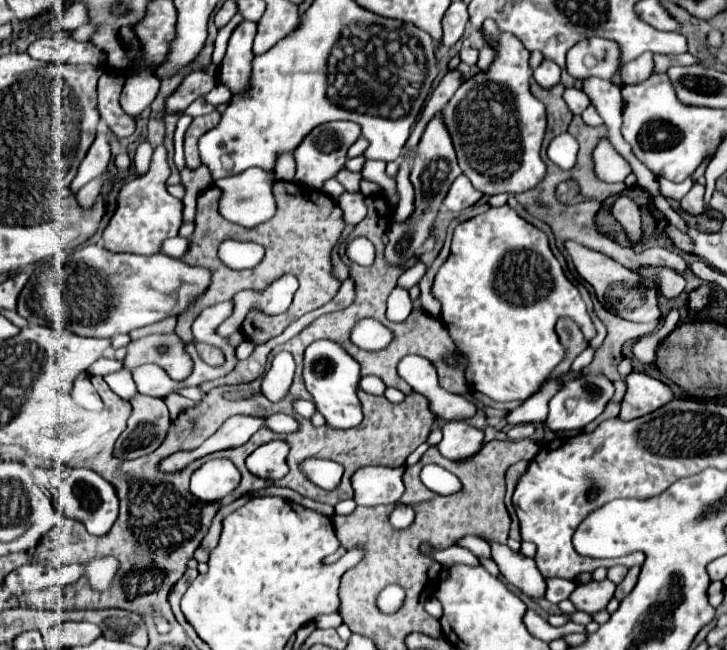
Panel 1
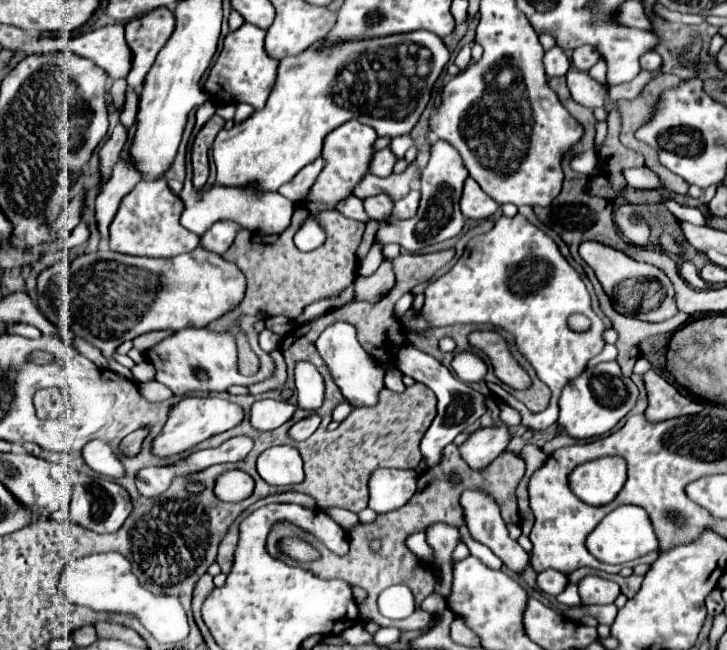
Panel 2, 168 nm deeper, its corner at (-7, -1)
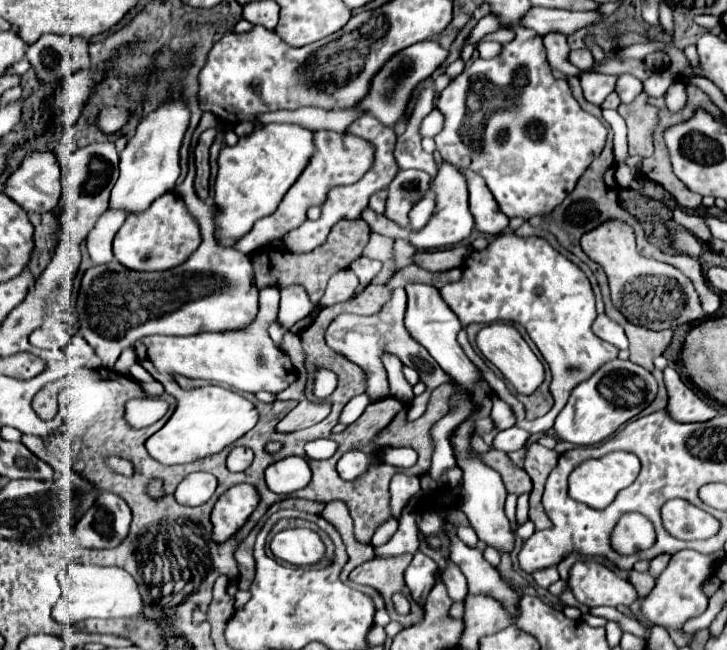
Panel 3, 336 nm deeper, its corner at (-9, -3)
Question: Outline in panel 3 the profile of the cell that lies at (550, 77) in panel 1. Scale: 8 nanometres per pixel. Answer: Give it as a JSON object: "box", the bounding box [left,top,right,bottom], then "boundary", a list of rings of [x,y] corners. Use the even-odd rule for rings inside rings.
{"box":[543,33,581,75],"boundary":[[[561,33],[545,35],[543,45],[547,49],[547,61],[549,61],[551,69],[555,69],[563,75],[579,75],[581,73],[573,63],[569,63],[571,49],[567,45],[567,37],[561,37]]]}

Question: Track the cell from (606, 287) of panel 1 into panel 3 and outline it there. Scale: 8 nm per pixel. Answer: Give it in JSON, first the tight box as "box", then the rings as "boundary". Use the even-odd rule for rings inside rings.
{"box":[581,221,703,329],"boundary":[[[607,221],[597,229],[581,237],[581,247],[587,257],[599,263],[609,279],[613,305],[633,323],[647,329],[675,329],[683,323],[703,319],[699,297],[691,281],[667,263],[659,263],[647,257],[641,257],[635,247],[633,229],[621,225],[619,221]]]}

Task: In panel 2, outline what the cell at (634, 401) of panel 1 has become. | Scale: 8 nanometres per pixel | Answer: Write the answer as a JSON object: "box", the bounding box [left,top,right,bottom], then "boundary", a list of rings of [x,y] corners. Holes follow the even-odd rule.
{"box":[643,369,703,421],"boundary":[[[653,369],[643,375],[645,387],[647,387],[647,399],[649,407],[645,411],[645,417],[649,421],[665,421],[675,419],[683,415],[695,415],[703,411],[703,403],[695,397],[685,397],[677,391],[675,385],[671,385],[665,377],[655,373]]]}

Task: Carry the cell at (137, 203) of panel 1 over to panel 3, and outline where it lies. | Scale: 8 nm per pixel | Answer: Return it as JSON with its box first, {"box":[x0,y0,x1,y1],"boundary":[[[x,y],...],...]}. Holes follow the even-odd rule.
{"box":[113,193,201,271],"boundary":[[[165,193],[145,211],[129,213],[113,241],[113,255],[119,263],[137,271],[161,271],[181,265],[201,243],[197,223],[189,217],[183,199],[177,193]]]}

